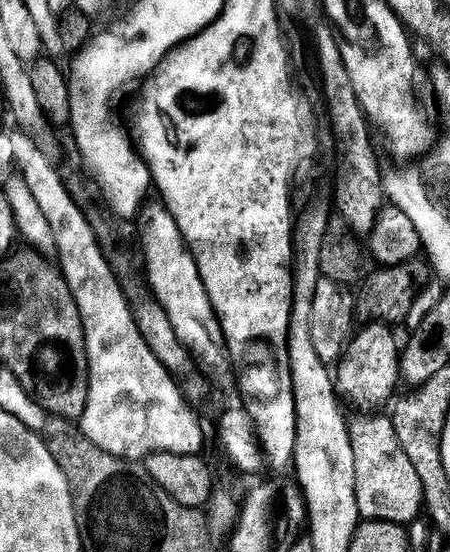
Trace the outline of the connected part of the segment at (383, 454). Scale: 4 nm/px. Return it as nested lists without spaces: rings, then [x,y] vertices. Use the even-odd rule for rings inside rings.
[[[357,413],[348,422],[351,434],[351,444],[357,453],[357,471],[359,474],[359,498],[360,507],[373,519],[383,519],[386,523],[400,523],[409,525],[409,522],[416,517],[425,507],[425,489],[420,473],[413,463],[408,451],[405,450],[404,443],[397,430],[397,424],[391,418],[383,415],[385,413]]]

